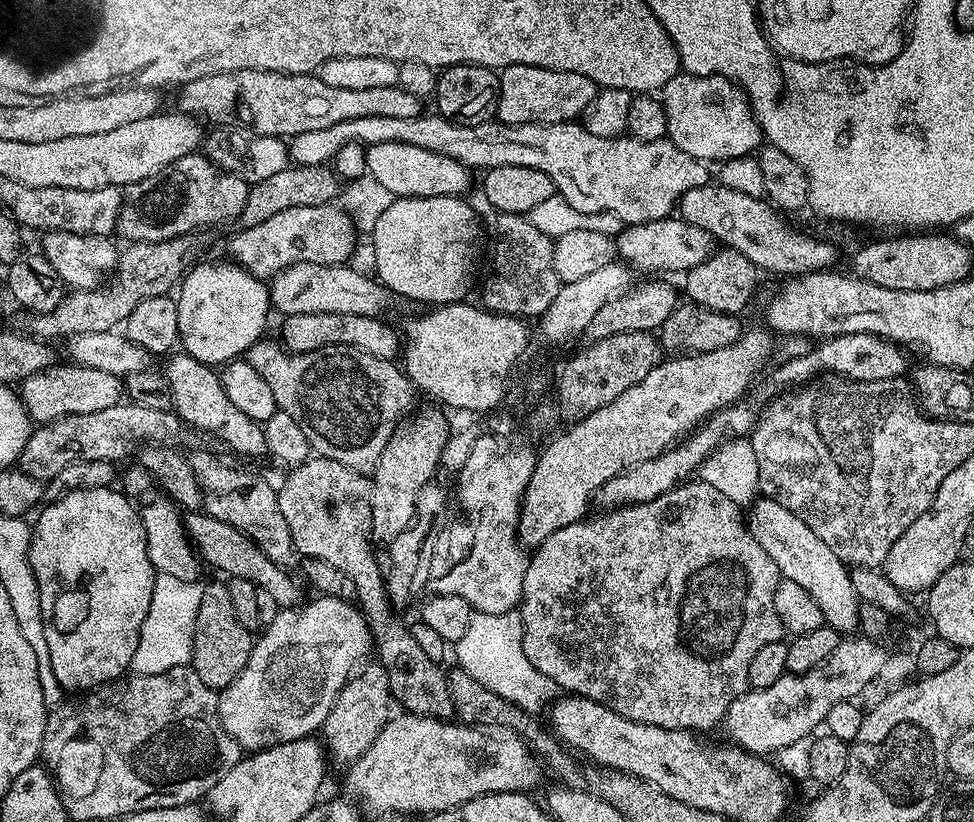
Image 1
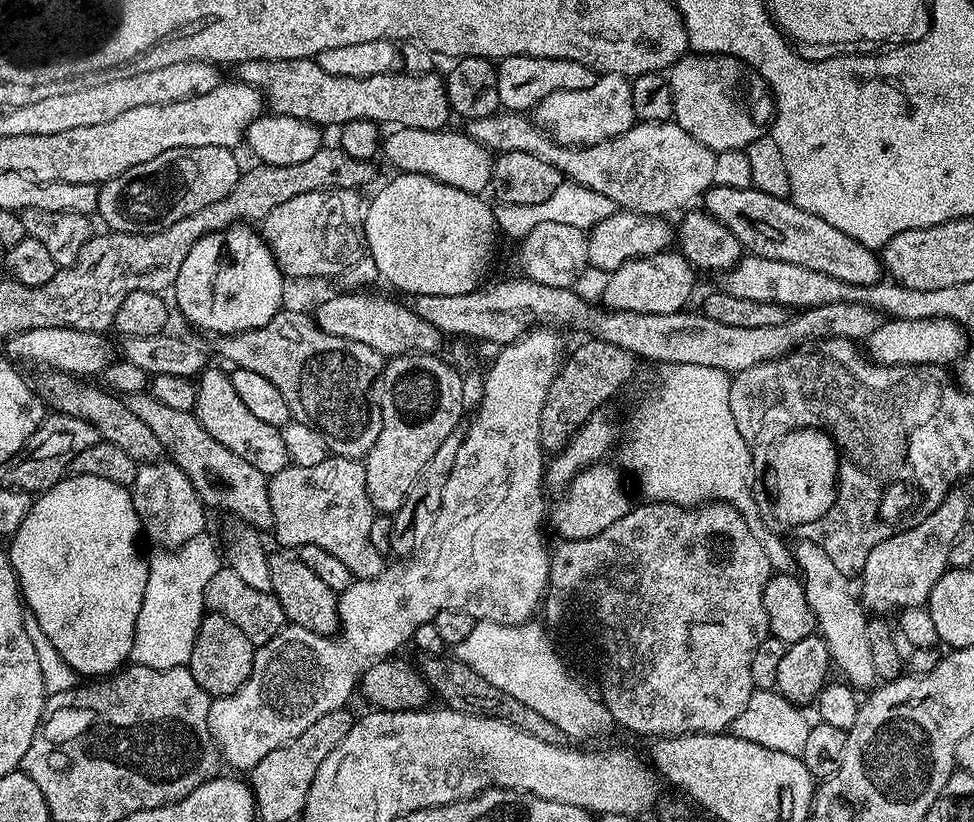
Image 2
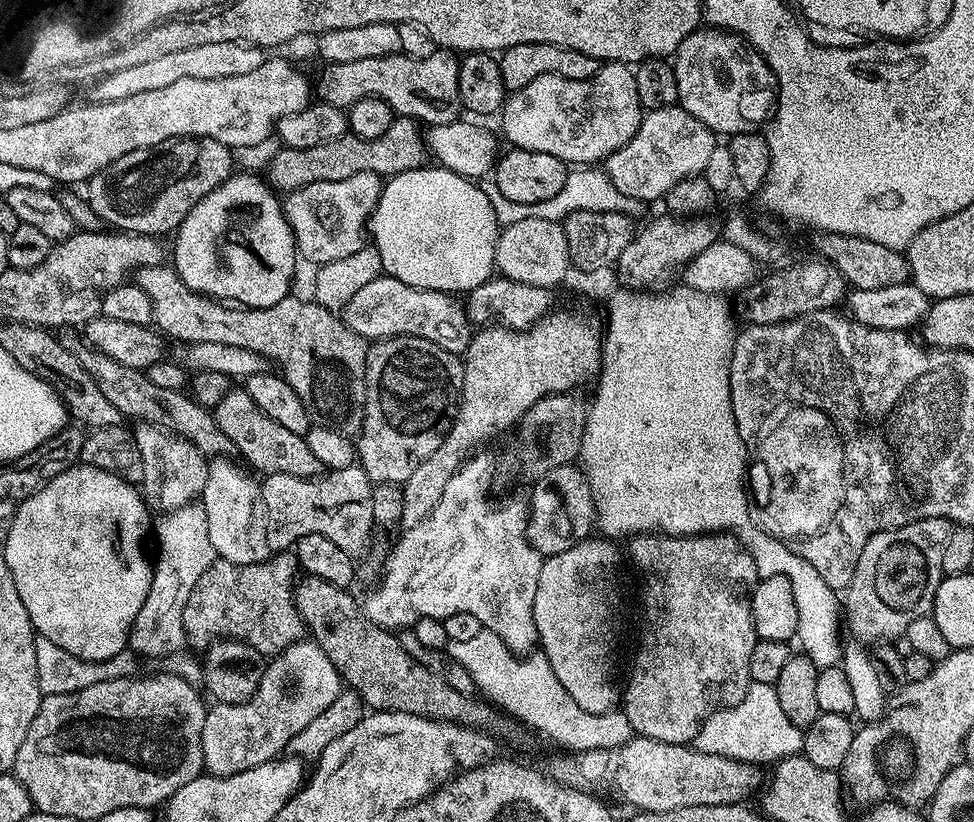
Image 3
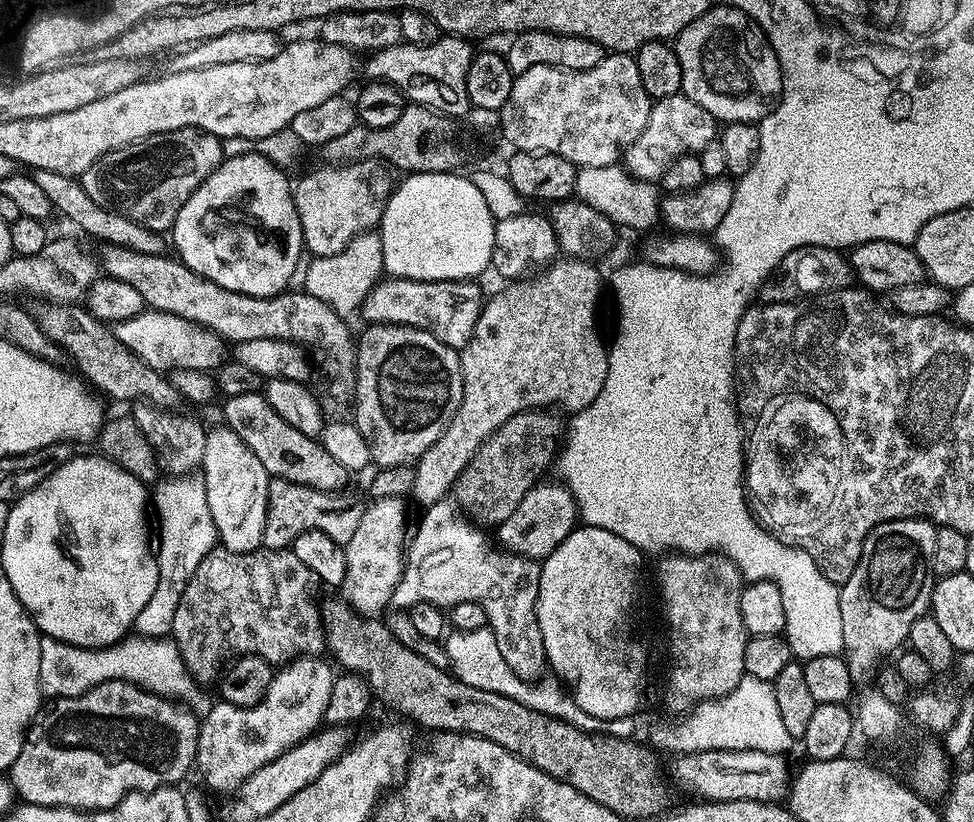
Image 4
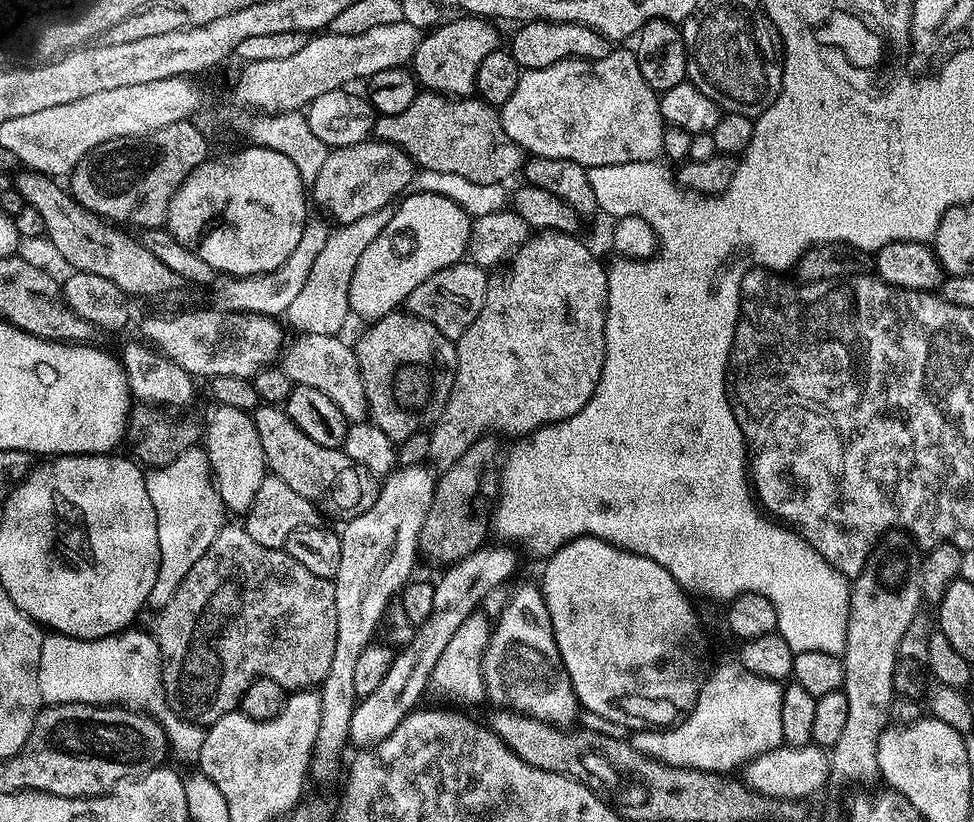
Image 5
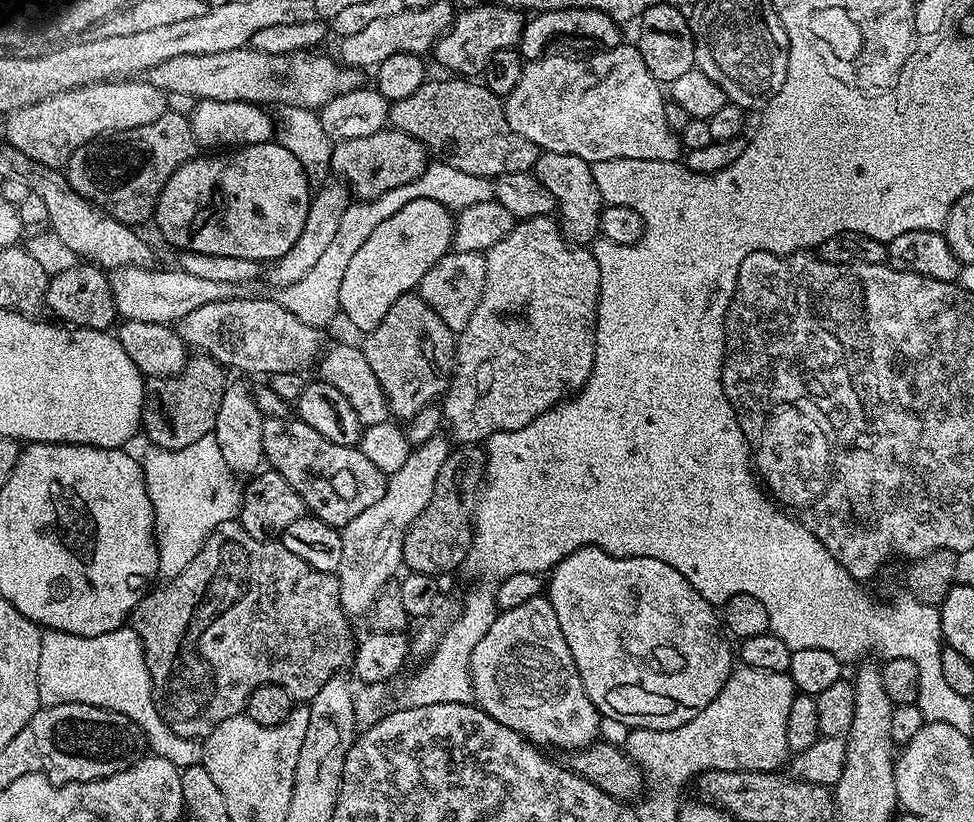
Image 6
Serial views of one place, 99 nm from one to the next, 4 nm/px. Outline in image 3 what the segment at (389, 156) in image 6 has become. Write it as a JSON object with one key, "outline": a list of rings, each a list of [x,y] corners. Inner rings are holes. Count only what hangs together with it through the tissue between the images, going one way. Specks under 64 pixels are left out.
{"outline":[[[363,172],[350,178],[338,178],[338,182],[310,182],[310,186],[302,186],[298,190],[287,193],[283,197],[284,216],[294,238],[296,251],[312,263],[312,266],[338,262],[338,258],[347,258],[357,250],[365,247],[366,229],[369,227],[372,211],[378,206],[385,181],[378,174]]]}

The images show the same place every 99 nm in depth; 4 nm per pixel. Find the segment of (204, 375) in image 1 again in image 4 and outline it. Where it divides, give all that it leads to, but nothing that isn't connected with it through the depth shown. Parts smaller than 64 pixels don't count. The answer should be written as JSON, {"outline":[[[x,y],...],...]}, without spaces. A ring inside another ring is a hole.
{"outline":[[[259,391],[230,396],[223,402],[223,423],[230,430],[234,430],[234,434],[238,434],[238,438],[242,438],[242,442],[246,442],[250,450],[254,450],[258,462],[266,466],[269,477],[310,486],[314,490],[335,493],[339,493],[343,489],[340,487],[350,479],[348,469],[343,468],[339,462],[334,462],[330,454],[326,454],[323,444],[317,437],[294,430],[290,422],[274,414],[274,406],[270,406],[270,402]]]}

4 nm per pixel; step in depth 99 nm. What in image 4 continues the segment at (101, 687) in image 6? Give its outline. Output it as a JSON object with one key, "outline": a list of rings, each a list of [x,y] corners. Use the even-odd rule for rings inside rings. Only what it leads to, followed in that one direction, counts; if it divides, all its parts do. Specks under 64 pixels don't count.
{"outline":[[[129,634],[108,648],[79,648],[44,636],[40,641],[40,649],[42,662],[38,662],[38,674],[40,690],[45,697],[81,696],[102,682],[124,680],[156,696],[179,702],[196,714],[203,714],[210,707],[210,700],[200,693],[203,692],[201,687],[186,670],[176,641],[171,638]]]}

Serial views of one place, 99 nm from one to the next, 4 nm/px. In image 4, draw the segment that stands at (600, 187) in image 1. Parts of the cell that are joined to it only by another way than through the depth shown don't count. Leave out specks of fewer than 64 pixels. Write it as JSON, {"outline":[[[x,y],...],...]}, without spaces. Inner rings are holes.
{"outline":[[[686,95],[662,98],[653,103],[650,118],[646,118],[646,130],[625,151],[622,160],[629,172],[640,180],[659,181],[661,174],[674,162],[674,158],[698,154],[710,142],[718,139],[718,122],[710,110],[702,110],[698,102]]]}

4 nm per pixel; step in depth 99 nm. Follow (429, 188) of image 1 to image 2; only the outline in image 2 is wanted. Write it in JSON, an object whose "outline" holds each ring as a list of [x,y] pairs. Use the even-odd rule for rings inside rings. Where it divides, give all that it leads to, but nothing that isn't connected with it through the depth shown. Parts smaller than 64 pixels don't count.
{"outline":[[[396,128],[382,142],[382,154],[400,172],[422,173],[455,189],[477,194],[491,185],[493,155],[489,149],[466,132],[452,132],[450,128],[424,131],[417,128]]]}

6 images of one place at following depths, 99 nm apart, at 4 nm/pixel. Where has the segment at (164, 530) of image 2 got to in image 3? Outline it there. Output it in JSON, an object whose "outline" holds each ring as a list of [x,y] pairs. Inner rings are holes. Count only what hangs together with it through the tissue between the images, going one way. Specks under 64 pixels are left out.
{"outline":[[[137,423],[132,436],[142,454],[142,489],[144,503],[153,513],[173,512],[182,506],[199,501],[204,494],[209,461],[189,440],[182,440],[174,432],[167,432],[153,424]]]}

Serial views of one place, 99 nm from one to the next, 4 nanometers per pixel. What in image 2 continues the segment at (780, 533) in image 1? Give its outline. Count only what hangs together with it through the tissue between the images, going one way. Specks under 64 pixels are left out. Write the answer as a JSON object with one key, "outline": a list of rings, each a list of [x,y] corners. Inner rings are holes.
{"outline":[[[801,540],[795,546],[794,564],[797,569],[800,567],[798,575],[804,581],[806,602],[810,602],[810,610],[816,615],[816,627],[819,635],[828,643],[833,665],[837,669],[840,667],[839,675],[853,688],[871,689],[877,683],[877,678],[866,635],[870,616],[861,597],[854,591],[853,585],[852,588],[848,585],[846,573],[838,570],[838,566],[826,558],[826,550],[809,540]]]}

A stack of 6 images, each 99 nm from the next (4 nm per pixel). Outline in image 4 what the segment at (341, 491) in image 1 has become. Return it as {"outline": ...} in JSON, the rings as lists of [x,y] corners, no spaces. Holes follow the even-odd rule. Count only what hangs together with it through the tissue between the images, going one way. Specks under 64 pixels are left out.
{"outline":[[[269,479],[263,547],[288,548],[294,542],[294,538],[298,538],[298,534],[306,530],[322,530],[322,534],[330,534],[334,542],[348,544],[354,530],[358,530],[362,508],[344,495],[314,490],[310,486],[285,480]]]}

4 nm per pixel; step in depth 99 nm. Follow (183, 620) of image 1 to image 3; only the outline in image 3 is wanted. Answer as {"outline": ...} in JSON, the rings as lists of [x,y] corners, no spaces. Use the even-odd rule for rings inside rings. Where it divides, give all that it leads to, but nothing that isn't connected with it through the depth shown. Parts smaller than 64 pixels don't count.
{"outline":[[[193,502],[182,506],[173,512],[165,512],[155,521],[154,536],[156,532],[156,556],[154,552],[154,567],[150,590],[146,594],[146,602],[142,602],[142,610],[132,623],[132,629],[128,635],[128,648],[135,652],[137,657],[144,656],[169,656],[175,657],[185,651],[186,637],[184,635],[184,622],[182,614],[186,610],[186,602],[190,598],[190,590],[206,574],[206,570],[218,559],[214,546],[210,546],[210,529],[206,527],[206,510],[203,503]]]}

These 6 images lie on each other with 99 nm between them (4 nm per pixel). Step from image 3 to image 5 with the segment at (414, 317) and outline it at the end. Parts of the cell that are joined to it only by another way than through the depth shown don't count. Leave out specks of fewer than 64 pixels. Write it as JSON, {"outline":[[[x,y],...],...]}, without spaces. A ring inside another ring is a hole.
{"outline":[[[471,262],[451,264],[446,266],[446,270],[438,270],[438,274],[430,274],[426,282],[414,286],[414,290],[410,290],[408,295],[406,308],[412,315],[430,322],[430,326],[438,326],[438,330],[442,330],[446,339],[455,342],[462,334],[466,334],[470,322],[478,318],[486,302],[489,283],[489,273],[476,264]]]}

